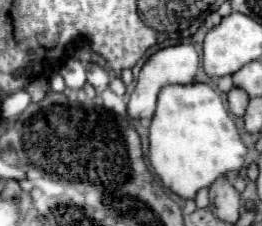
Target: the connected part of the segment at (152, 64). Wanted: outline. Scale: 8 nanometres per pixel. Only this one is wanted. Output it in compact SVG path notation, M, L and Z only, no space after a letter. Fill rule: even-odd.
M177 44L177 46L167 46L167 48L159 48L155 54L151 54L139 76L135 82L135 88L131 92L129 104L127 104L127 116L129 118L151 118L151 114L155 112L155 102L157 102L157 94L165 84L189 84L193 82L195 74L199 68L199 54L195 50L193 44Z

